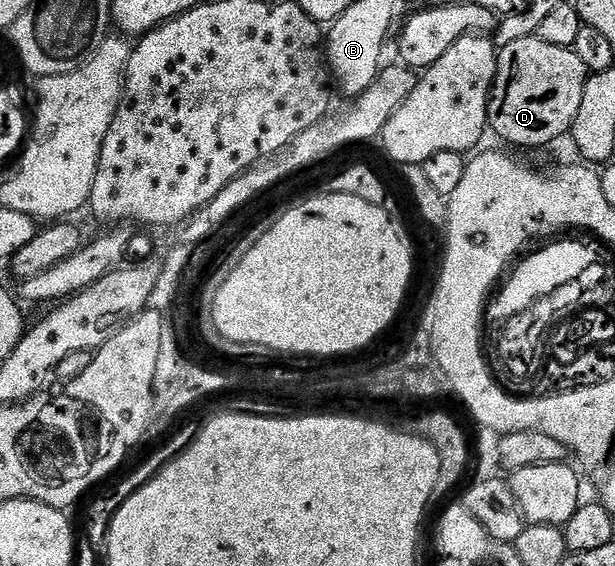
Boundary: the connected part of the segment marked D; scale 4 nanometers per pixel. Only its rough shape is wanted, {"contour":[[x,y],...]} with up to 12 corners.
{"contour":[[518,39],[496,55],[488,129],[536,149],[567,134],[590,74]]}

